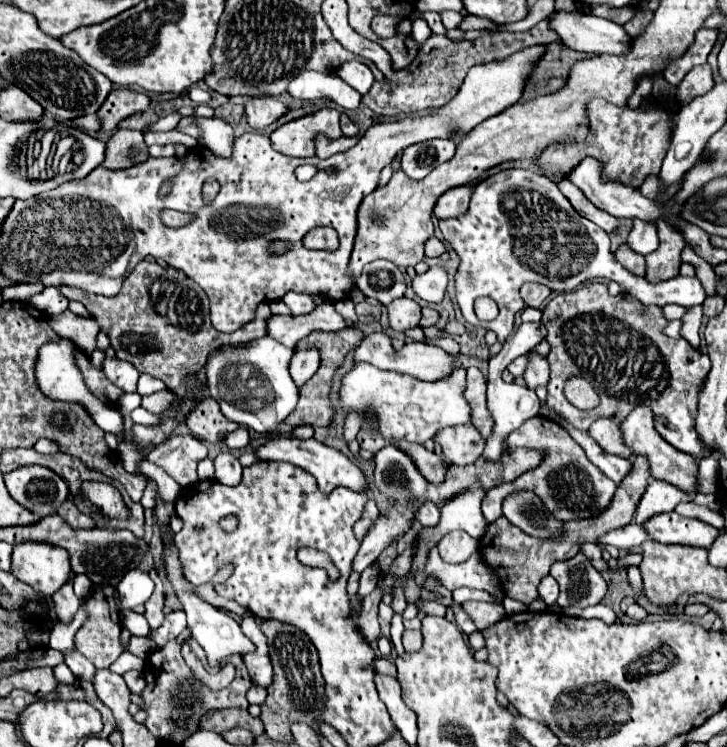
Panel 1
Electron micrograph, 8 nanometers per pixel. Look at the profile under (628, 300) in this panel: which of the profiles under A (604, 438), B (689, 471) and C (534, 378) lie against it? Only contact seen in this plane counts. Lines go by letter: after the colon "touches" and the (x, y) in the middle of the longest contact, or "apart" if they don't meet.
A: touches (605, 417)
B: touches (658, 431)
C: touches (549, 370)

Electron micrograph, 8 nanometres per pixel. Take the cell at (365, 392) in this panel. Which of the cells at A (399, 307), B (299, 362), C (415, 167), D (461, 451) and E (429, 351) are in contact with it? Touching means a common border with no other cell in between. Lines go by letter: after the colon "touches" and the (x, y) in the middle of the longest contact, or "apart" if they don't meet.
A: apart
B: apart
C: apart
D: touches (450, 426)
E: touches (401, 372)

